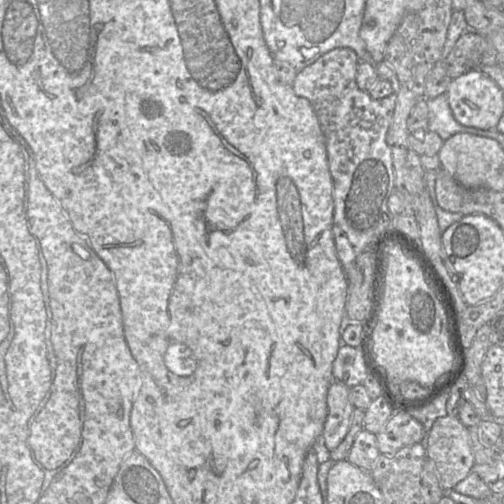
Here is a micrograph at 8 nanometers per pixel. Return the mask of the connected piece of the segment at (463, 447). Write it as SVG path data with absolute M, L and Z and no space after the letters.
M447 415L436 419L420 443L425 447L426 457L434 464L439 485L444 491L453 490L472 472L475 456L470 441L470 429L456 416Z

